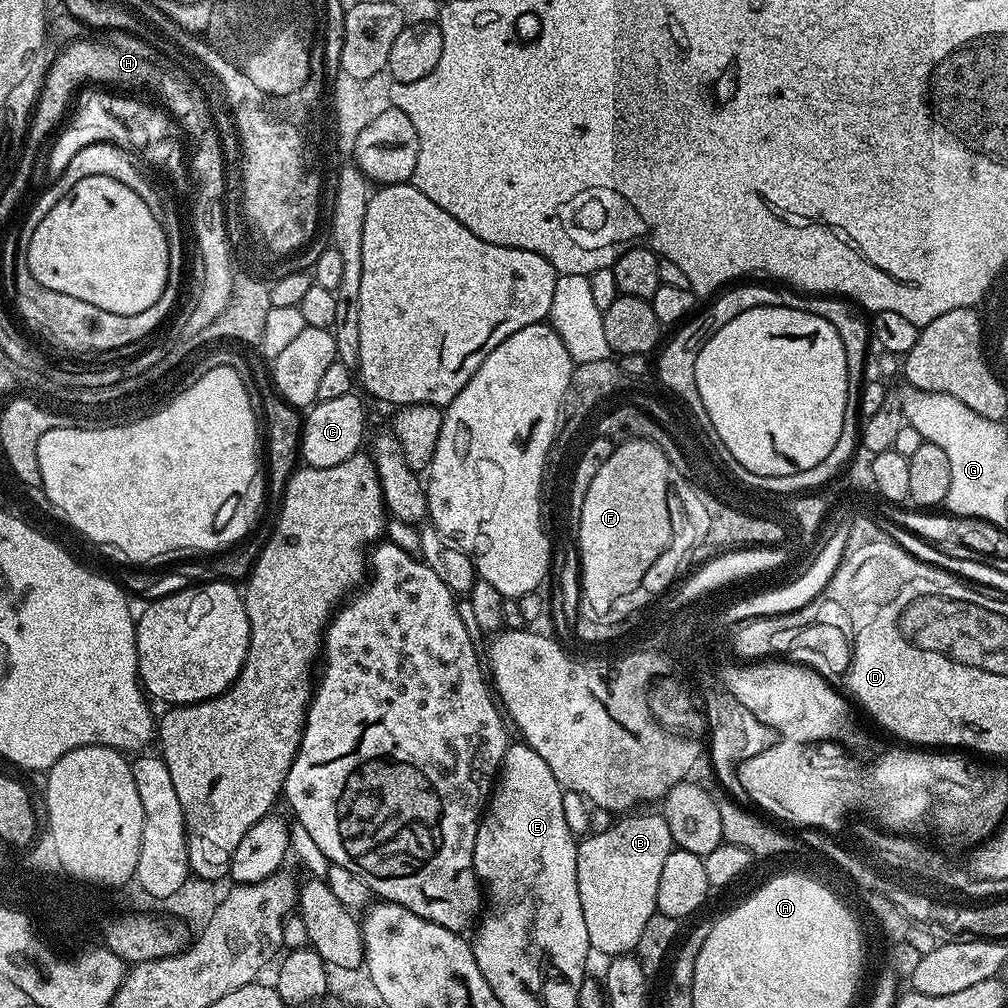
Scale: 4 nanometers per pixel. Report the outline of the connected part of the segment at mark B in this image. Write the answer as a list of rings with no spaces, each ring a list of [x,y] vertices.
[[[628,814],[576,845],[578,898],[586,918],[588,943],[604,958],[631,953],[650,916],[657,913],[658,878],[674,847],[670,826],[663,814]]]

